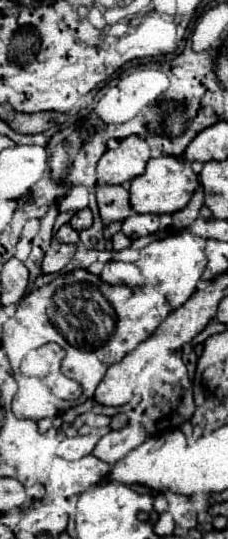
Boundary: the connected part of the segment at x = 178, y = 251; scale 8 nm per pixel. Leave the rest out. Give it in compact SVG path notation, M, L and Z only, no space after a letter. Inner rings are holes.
M182 228L180 232L176 232L172 236L158 238L152 244L144 246L140 250L140 260L136 262L136 266L140 268L148 286L156 286L158 290L166 292L168 298L172 300L172 304L180 306L192 296L196 282L206 266L206 254L196 244L196 236L188 228Z

